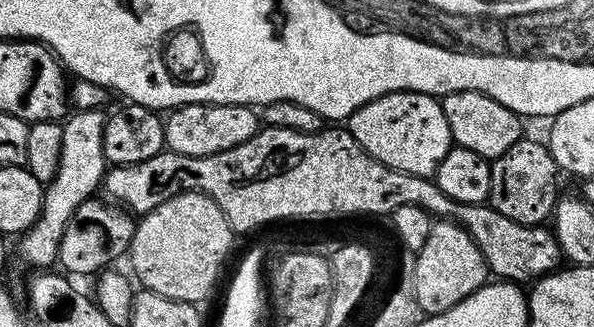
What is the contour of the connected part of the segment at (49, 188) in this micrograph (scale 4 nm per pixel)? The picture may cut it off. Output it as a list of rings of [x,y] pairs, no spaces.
[[[75,110],[62,123],[62,140],[60,141],[60,161],[53,179],[45,184],[42,192],[42,208],[36,221],[27,231],[22,232],[16,243],[16,255],[23,259],[32,269],[50,269],[58,263],[60,237],[64,237],[64,225],[68,217],[84,200],[91,198],[94,191],[103,186],[108,164],[104,157],[104,125],[106,115],[101,110]]]

